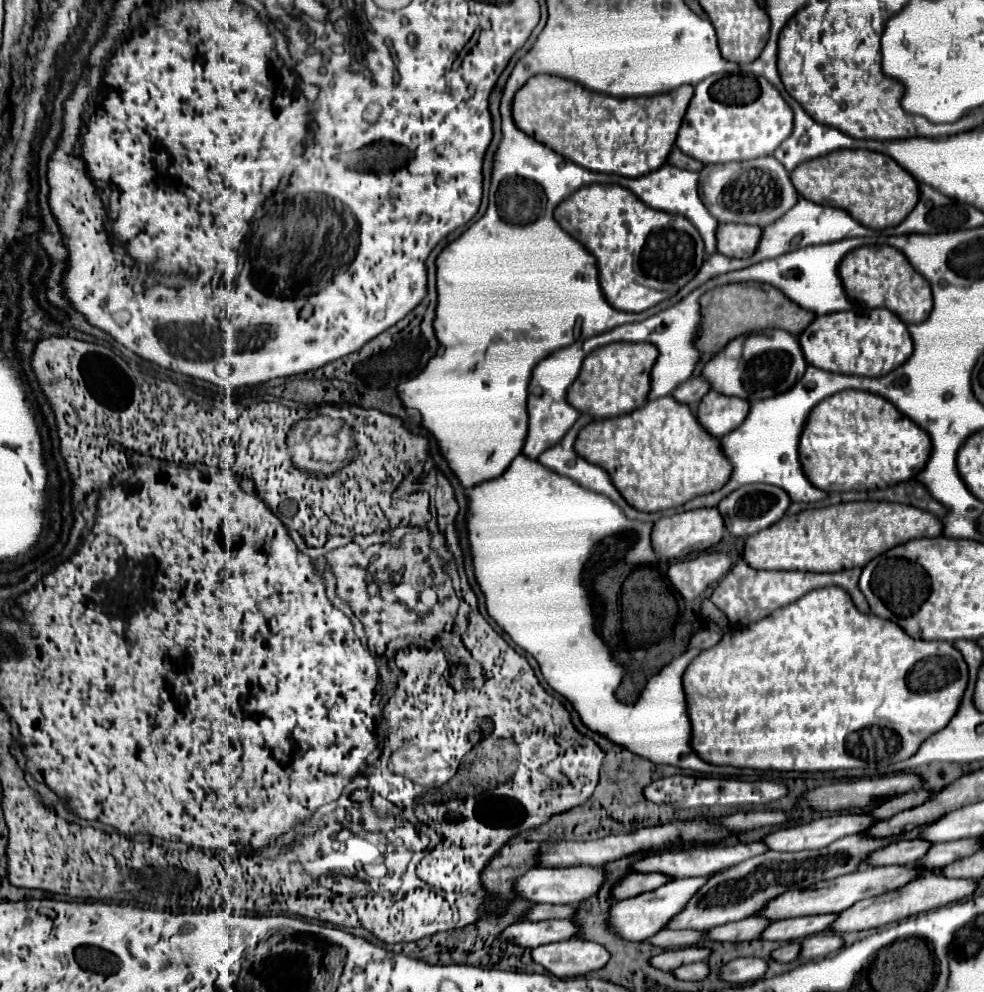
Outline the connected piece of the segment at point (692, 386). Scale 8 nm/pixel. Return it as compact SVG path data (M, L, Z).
M692 377L692 379L684 381L684 383L672 393L672 397L674 397L676 401L682 401L682 403L690 405L690 407L696 407L710 389L712 389L712 387L710 387L710 383L708 383L704 377Z

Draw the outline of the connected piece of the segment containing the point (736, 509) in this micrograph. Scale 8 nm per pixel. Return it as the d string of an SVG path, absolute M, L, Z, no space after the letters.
M756 483L756 485L744 485L740 489L736 489L734 493L730 493L728 497L724 497L718 505L722 517L724 517L724 523L726 523L726 529L732 533L732 535L738 535L738 537L748 537L748 535L754 535L770 525L774 525L776 521L780 521L786 513L786 509L790 507L790 497L788 493L784 493L784 489L776 487L776 485L764 485L764 483Z

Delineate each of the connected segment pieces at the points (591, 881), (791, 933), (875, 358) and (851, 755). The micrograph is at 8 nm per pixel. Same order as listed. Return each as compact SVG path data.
M574 865L574 867L536 867L526 875L518 877L516 891L532 903L580 903L592 893L598 893L606 881L606 869L602 865Z
M834 913L820 915L820 917L812 915L812 917L782 919L782 921L774 921L774 925L770 925L762 937L770 941L802 941L804 937L830 931L828 925L832 925L832 921L836 921Z
M856 307L850 311L818 315L800 335L800 347L810 365L846 375L880 377L902 365L912 355L910 333L892 311Z
M840 587L816 589L806 593L800 601L776 609L770 617L764 617L740 631L730 631L722 637L718 645L702 651L684 673L684 691L688 695L688 715L692 723L692 747L694 751L712 765L732 765L732 767L752 767L752 769L778 769L778 771L836 771L854 767L878 767L898 761L906 761L924 743L924 737L944 729L956 713L962 695L968 687L968 665L962 653L948 641L924 641L912 639L900 625L876 617L872 613L860 613L852 599Z

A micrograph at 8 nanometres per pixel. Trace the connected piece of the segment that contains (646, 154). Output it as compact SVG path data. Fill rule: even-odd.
M536 75L514 95L512 115L518 129L580 167L640 177L666 163L692 95L694 87L682 85L662 95L618 99L590 91L570 79Z

